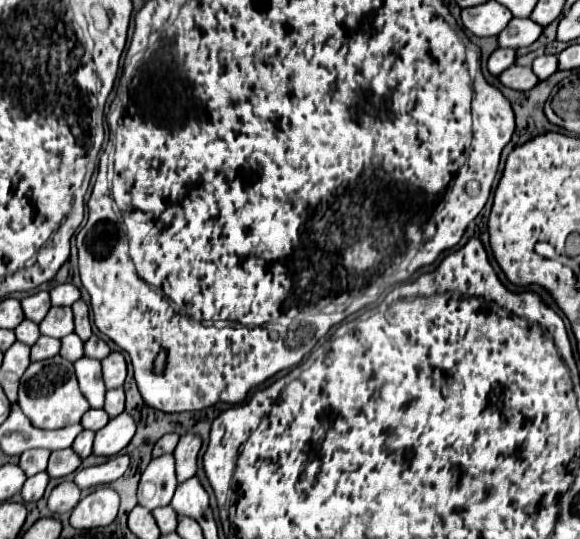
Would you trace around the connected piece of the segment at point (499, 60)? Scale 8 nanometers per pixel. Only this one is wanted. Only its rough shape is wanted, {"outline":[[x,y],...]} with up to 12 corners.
{"outline":[[496,49],[488,71],[500,75],[516,61],[516,49]]}

